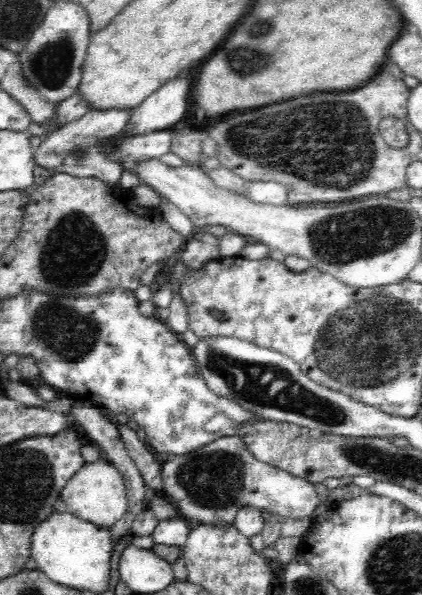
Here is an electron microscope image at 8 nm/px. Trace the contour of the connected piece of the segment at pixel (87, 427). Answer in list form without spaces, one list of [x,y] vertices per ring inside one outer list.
[[[73,400],[70,414],[74,415],[78,424],[82,425],[84,431],[86,431],[87,441],[93,443],[100,449],[104,459],[109,460],[109,463],[118,468],[118,471],[123,475],[125,479],[125,486],[127,489],[127,495],[129,497],[129,508],[124,518],[116,522],[114,527],[110,529],[110,536],[112,536],[112,544],[118,545],[118,541],[125,536],[130,535],[131,525],[134,522],[136,516],[143,513],[147,508],[147,503],[144,495],[146,495],[146,484],[143,480],[140,470],[134,463],[134,460],[130,457],[122,438],[120,438],[120,432],[116,428],[116,424],[108,421],[101,413],[100,407],[94,407],[89,401]]]

